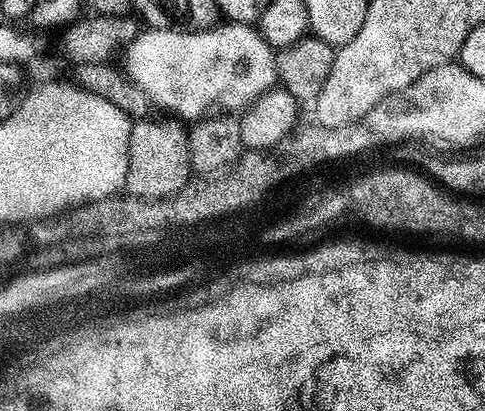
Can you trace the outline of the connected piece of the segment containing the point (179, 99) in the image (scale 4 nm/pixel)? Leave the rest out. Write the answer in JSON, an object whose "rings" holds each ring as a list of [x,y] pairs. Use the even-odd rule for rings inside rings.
{"rings":[[[218,23],[208,29],[187,31],[184,29],[151,29],[149,27],[135,32],[124,45],[126,67],[124,73],[132,84],[140,89],[146,100],[155,106],[163,105],[167,114],[193,123],[205,114],[212,105],[223,105],[223,110],[241,110],[254,100],[258,94],[273,88],[274,53],[257,28],[246,23]]]}

